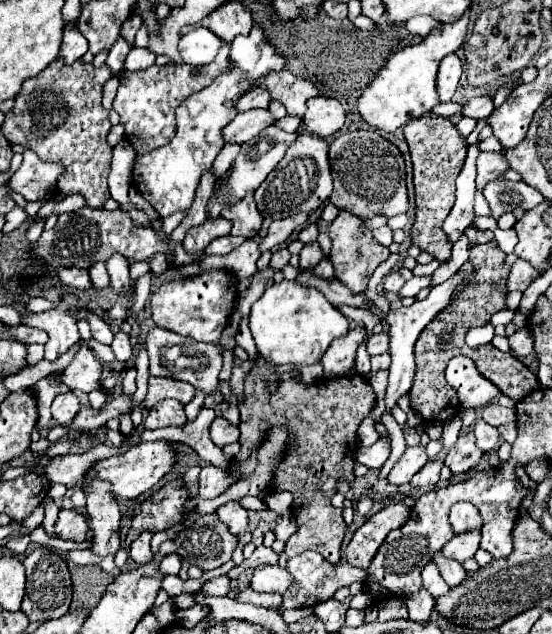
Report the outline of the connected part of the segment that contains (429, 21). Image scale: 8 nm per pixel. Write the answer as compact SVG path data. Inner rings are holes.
M412 17L408 23L406 23L406 29L412 33L412 35L420 35L420 37L426 37L434 27L438 27L440 23L432 17Z

